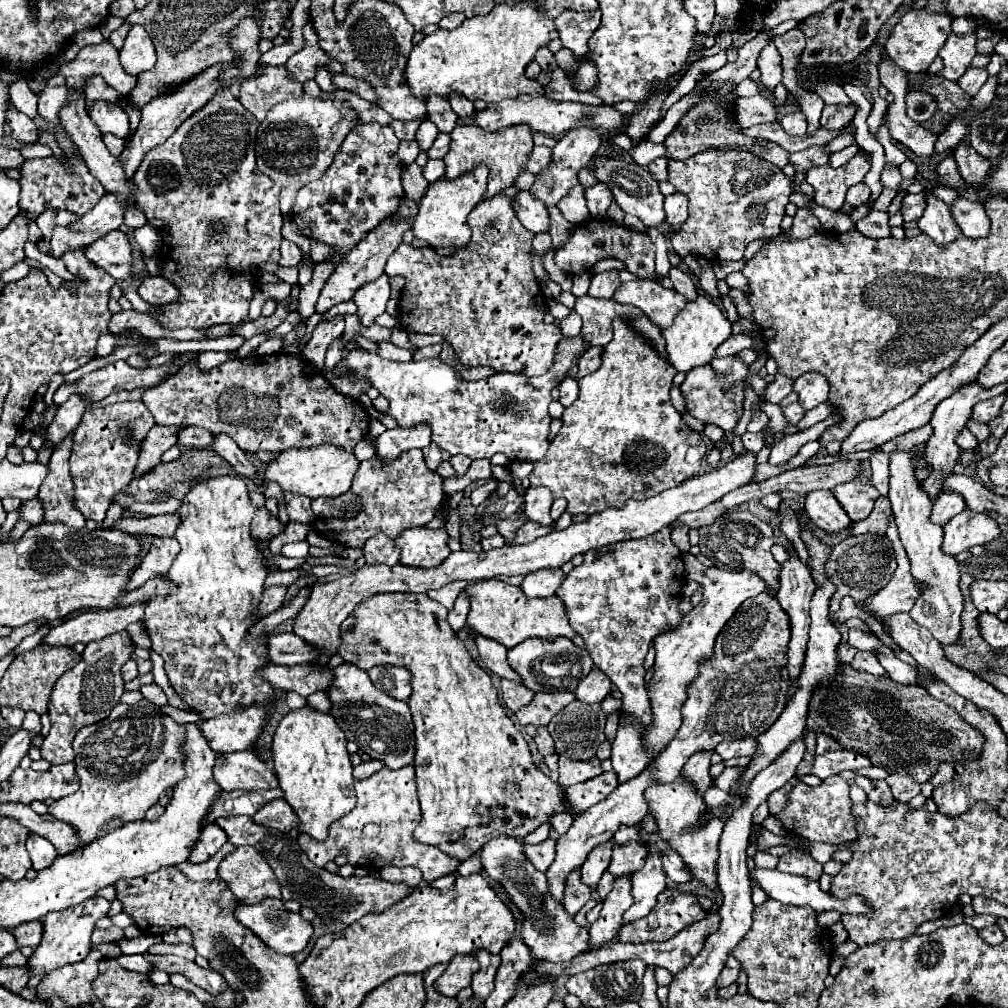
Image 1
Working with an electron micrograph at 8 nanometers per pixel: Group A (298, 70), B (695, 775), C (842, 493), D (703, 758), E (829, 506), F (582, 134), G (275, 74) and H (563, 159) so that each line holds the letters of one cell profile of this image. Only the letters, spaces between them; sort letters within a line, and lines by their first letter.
A
B D
C
E
F H
G

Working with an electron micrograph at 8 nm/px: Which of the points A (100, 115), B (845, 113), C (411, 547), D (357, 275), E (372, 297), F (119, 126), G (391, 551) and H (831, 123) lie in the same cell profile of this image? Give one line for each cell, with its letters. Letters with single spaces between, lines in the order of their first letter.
A F
B H
C
D
E
G

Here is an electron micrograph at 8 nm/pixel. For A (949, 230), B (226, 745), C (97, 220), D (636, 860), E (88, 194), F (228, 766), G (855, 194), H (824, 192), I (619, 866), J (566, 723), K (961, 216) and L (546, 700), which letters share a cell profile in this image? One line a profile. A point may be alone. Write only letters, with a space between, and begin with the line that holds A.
A
B
C
D I
E
F
G
H
J
K
L

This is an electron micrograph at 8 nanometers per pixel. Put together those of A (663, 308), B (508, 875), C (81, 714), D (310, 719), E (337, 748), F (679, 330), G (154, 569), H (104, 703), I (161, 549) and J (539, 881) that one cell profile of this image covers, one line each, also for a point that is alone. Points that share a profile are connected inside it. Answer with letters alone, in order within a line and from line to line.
A
B J
C H
D E
F
G I

